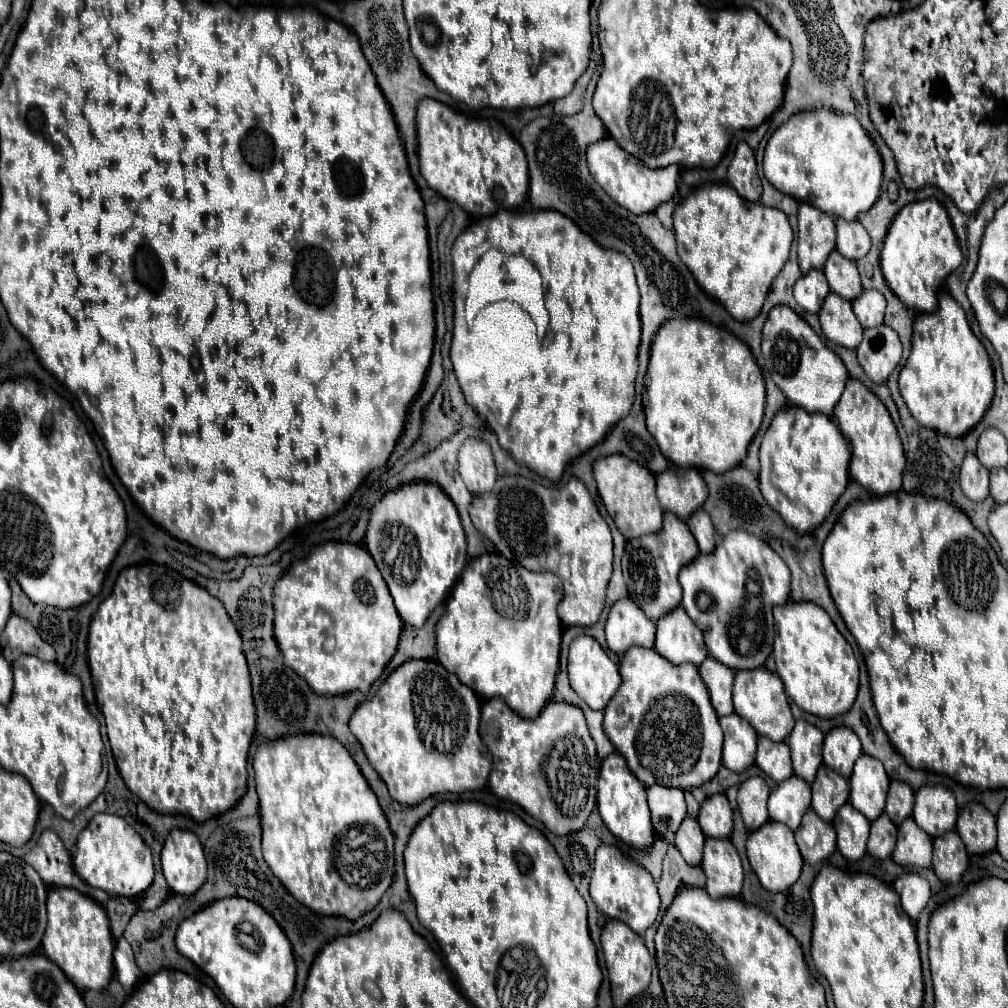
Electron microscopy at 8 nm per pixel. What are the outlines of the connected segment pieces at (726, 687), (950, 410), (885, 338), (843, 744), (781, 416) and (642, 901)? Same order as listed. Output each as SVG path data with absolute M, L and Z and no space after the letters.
M708 657L700 667L700 677L704 679L712 707L716 709L718 717L730 715L734 711L732 707L732 683L734 683L734 671L716 661L714 657Z
M948 293L938 297L938 309L934 313L922 313L914 323L912 353L900 371L900 393L918 423L948 437L964 437L970 433L980 423L994 399L994 373L988 353L972 333L964 309Z
M878 325L864 331L864 339L856 349L860 365L874 383L886 383L888 375L902 359L902 343L894 329Z
M848 727L832 729L824 739L824 763L842 777L852 775L854 761L862 755L858 735Z
M786 407L772 419L760 447L760 491L766 503L796 533L814 531L848 485L850 445L830 417Z
M604 843L598 845L596 849L596 863L590 881L590 897L606 917L626 923L638 935L644 935L644 931L656 921L660 909L660 897L652 875L644 867L622 855L616 847Z

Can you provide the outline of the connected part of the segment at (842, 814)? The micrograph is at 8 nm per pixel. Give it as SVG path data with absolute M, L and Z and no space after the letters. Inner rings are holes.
M850 803L842 805L832 821L838 833L838 851L850 861L860 861L866 855L866 837L870 821Z

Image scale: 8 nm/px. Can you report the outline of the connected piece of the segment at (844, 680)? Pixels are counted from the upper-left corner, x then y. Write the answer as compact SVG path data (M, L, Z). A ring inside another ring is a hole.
M790 601L774 607L778 635L774 641L776 673L780 675L786 695L806 713L816 717L836 717L850 711L858 693L858 661L852 647L816 603Z

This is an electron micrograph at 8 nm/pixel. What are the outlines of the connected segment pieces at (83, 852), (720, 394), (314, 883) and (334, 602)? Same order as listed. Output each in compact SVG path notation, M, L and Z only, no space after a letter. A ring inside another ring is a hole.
M110 813L94 815L86 829L80 833L74 851L74 869L88 885L128 899L146 893L154 879L152 849L122 817Z
M684 317L668 321L654 337L644 385L644 395L648 395L648 405L644 405L646 425L668 461L676 467L696 467L714 473L726 473L744 461L748 445L762 425L766 407L764 377L746 343L704 319Z
M290 735L262 743L254 755L260 797L262 853L272 873L296 901L320 915L354 921L370 911L394 877L394 837L378 799L344 745L330 735Z
M324 543L324 545L318 545L314 547L314 551L302 559L302 561L294 561L290 565L290 569L282 575L282 579L276 581L276 587L274 587L274 637L276 637L276 643L284 655L284 665L290 667L292 671L296 671L300 677L306 679L306 683L318 693L318 695L342 695L342 693L350 693L350 691L362 691L366 693L370 689L370 685L382 675L386 663L394 657L396 653L396 647L398 647L398 639L400 639L400 633L402 633L402 619L398 617L398 611L394 607L394 601L386 589L386 583L382 581L382 575L378 573L378 567L374 565L374 559L370 557L370 553L360 547L360 545L354 545L354 543Z

